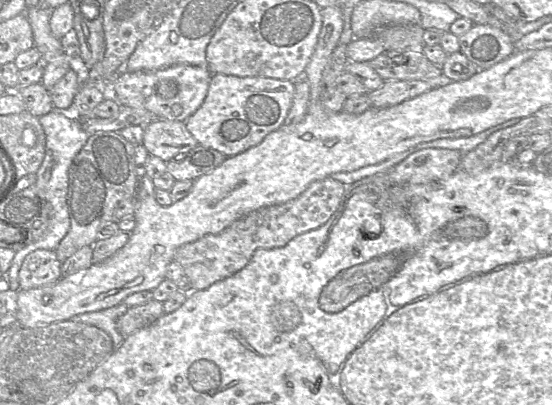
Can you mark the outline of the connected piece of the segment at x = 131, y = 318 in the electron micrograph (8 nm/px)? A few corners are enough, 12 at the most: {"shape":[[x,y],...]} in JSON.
{"shape":[[152,299],[117,320],[126,338],[155,322],[163,303]]}

